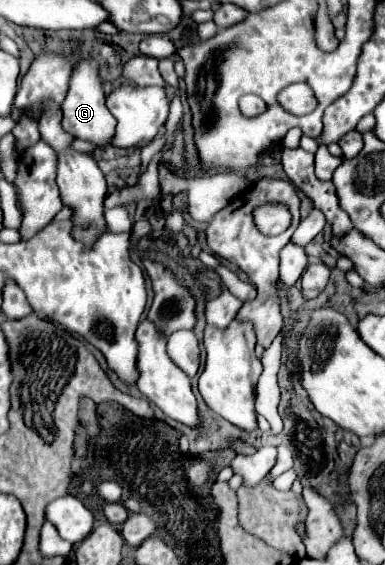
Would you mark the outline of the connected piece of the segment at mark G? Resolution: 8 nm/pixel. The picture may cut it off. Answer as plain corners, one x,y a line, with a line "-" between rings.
89,57
77,59
71,73
71,81
69,81
69,91
65,101
61,103
61,109
63,109
65,131
73,133
77,139
91,141
97,147
109,145
109,139
113,137
113,131
115,131
115,119
105,107
105,91
99,77
99,63
95,59
89,59

